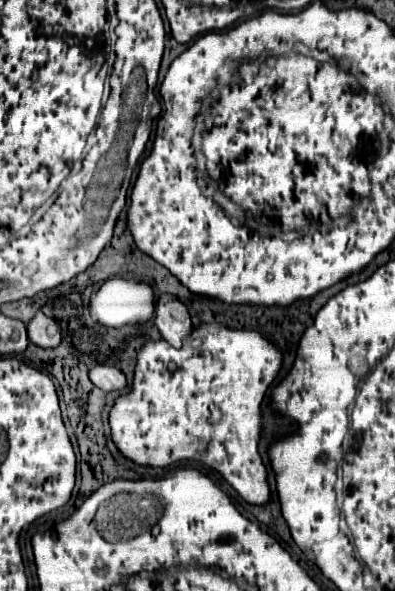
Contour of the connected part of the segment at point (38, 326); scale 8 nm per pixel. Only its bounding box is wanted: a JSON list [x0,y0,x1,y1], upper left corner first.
[26,313,62,347]

